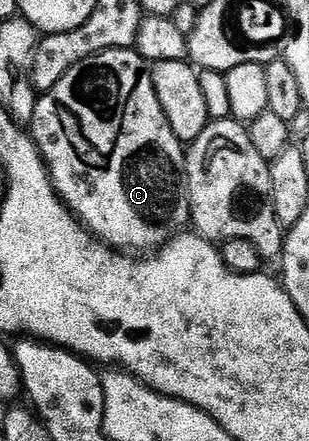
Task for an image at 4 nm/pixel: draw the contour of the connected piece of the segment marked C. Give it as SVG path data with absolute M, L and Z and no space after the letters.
M109 48L72 66L72 70L68 70L68 74L64 74L64 78L60 78L60 82L56 82L56 86L52 86L50 92L38 96L38 104L34 107L32 135L38 151L42 153L46 162L46 169L50 172L50 180L54 183L54 189L58 191L58 197L81 220L82 227L108 247L123 254L154 254L191 223L190 191L186 181L187 149L183 141L178 140L176 134L172 134L172 126L168 126L168 118L160 106L160 98L156 98L148 61L134 48Z

